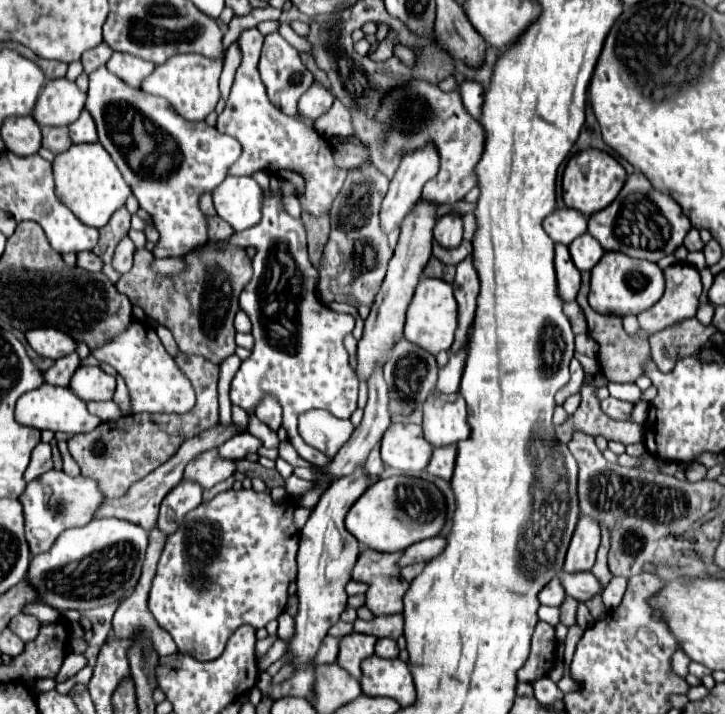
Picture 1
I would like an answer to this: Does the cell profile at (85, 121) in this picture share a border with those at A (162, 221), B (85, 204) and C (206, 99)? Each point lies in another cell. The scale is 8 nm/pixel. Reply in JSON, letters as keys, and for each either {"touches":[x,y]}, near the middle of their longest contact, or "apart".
{"A":{"touches":[94,122]},"B":{"touches":[84,142]},"C":"apart"}

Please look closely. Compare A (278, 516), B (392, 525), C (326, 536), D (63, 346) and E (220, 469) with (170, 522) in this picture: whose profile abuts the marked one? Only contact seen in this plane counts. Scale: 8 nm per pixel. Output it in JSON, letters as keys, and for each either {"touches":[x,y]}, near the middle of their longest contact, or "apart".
{"A":{"touches":[184,516]},"B":"apart","C":"apart","D":"apart","E":{"touches":[195,481]}}

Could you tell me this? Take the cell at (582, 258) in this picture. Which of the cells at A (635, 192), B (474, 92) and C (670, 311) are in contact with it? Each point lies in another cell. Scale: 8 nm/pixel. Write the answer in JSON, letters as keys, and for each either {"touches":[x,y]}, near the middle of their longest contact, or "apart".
{"A":{"touches":[597,240]},"B":"apart","C":"apart"}

